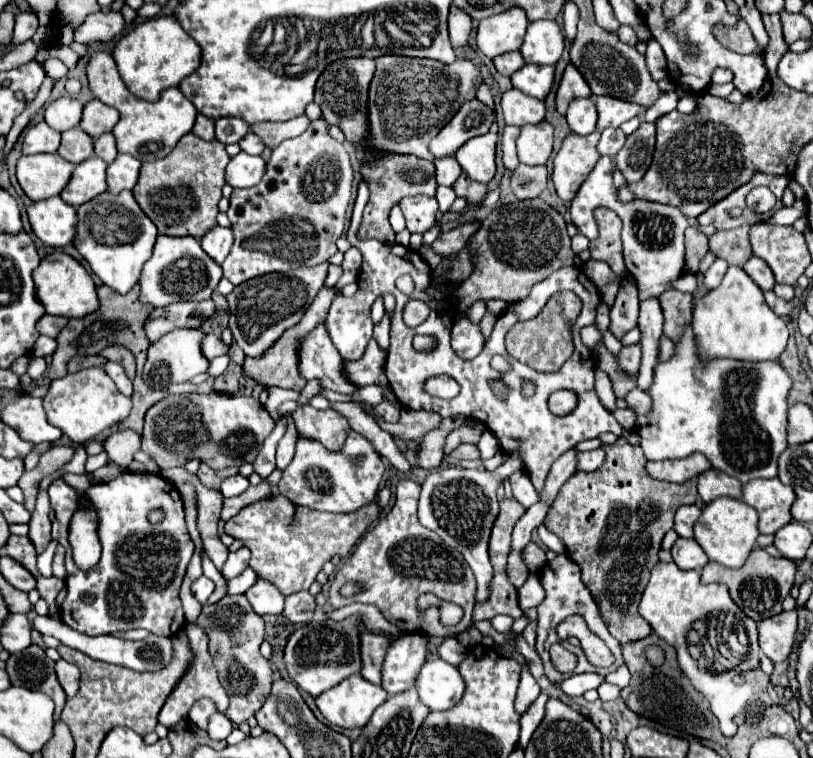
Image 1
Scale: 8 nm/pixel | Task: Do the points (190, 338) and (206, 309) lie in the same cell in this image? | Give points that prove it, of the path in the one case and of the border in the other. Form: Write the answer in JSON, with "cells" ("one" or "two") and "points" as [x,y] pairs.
{"cells":"two","points":[[151,342],[158,341],[158,339],[165,337],[168,333],[174,332],[176,329],[201,328]]}

